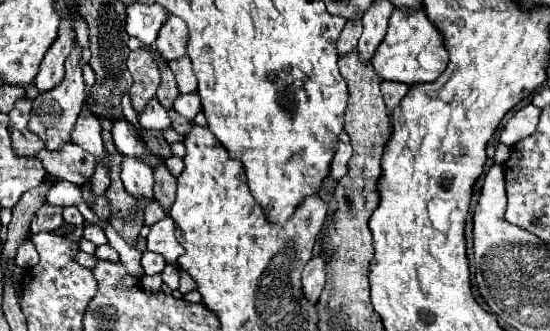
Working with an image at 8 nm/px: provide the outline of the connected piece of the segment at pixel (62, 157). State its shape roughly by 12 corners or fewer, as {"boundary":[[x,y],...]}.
{"boundary":[[63,144],[37,154],[45,170],[77,186],[93,178],[97,158]]}

